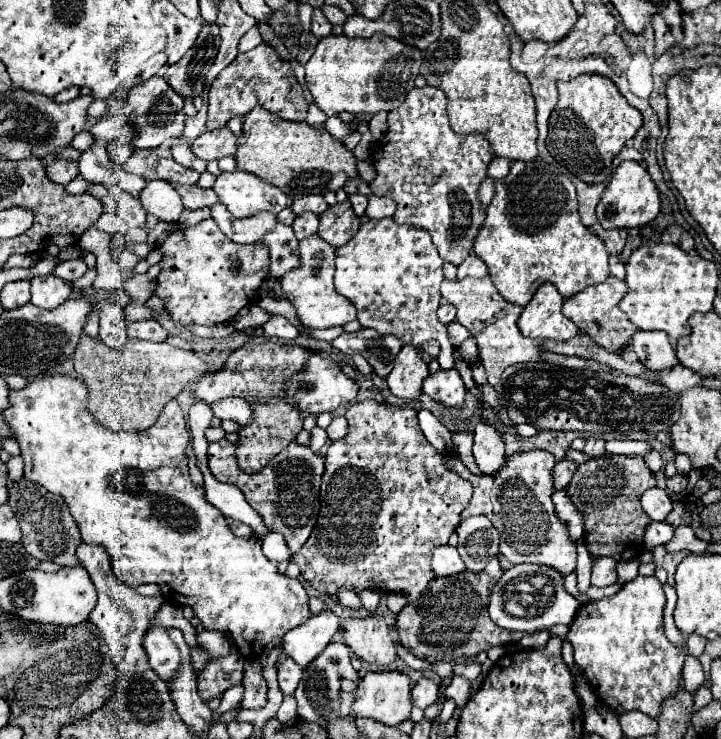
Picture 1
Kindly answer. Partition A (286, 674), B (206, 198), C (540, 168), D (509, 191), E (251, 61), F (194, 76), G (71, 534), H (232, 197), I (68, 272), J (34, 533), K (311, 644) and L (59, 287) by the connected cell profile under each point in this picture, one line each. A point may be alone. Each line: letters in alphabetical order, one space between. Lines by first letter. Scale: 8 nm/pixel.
A
B
C D
E
F
G J
H
I
K
L

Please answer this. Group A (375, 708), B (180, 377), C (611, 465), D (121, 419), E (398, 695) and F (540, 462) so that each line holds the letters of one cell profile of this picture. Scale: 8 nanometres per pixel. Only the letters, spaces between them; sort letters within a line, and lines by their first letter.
A E
B D
C
F

